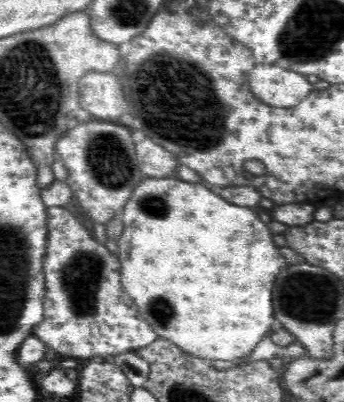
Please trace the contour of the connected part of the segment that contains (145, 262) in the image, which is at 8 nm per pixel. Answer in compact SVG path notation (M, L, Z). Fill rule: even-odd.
M144 177L136 186L130 200L124 205L121 213L124 223L124 230L117 241L117 257L121 264L121 278L124 291L131 297L133 303L138 306L141 316L156 333L156 336L164 340L175 343L186 353L203 360L220 359L220 361L242 361L244 362L252 352L254 347L261 343L262 339L270 332L270 327L274 325L274 311L272 311L272 289L276 275L287 267L287 261L280 257L278 247L274 245L274 235L258 219L256 212L248 207L233 205L224 200L215 188L205 183L188 183L180 181L178 178L170 177Z

